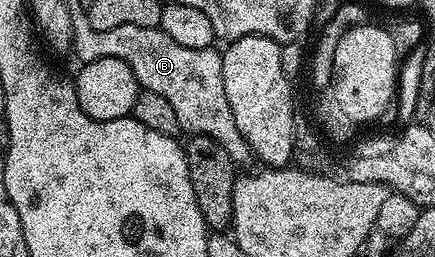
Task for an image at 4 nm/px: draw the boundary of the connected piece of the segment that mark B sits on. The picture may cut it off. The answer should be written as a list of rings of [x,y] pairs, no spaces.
[[[132,23],[124,24],[124,38],[96,38],[94,28],[87,24],[77,25],[72,35],[72,50],[80,57],[81,63],[93,62],[99,58],[122,60],[132,69],[143,89],[158,92],[158,96],[166,96],[166,100],[170,100],[170,105],[178,115],[180,129],[185,135],[205,134],[218,140],[218,144],[222,144],[222,148],[226,148],[226,152],[230,152],[233,162],[237,164],[253,161],[252,149],[249,148],[248,141],[244,139],[242,132],[238,132],[238,124],[234,124],[234,114],[230,112],[230,104],[226,100],[226,88],[222,84],[222,60],[219,49],[182,48],[182,44],[174,44],[174,40],[170,40],[170,36],[166,36],[161,29],[142,27]]]

